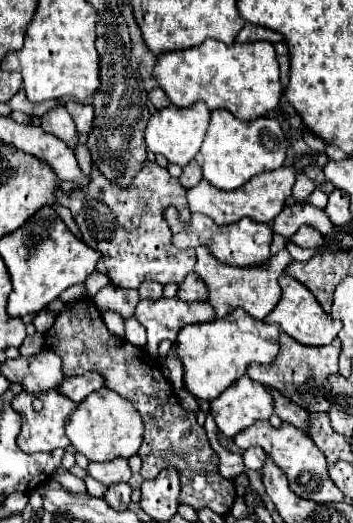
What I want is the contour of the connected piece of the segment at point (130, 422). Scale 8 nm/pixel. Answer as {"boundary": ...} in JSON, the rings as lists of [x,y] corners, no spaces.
{"boundary":[[[110,388],[92,392],[66,420],[66,436],[70,438],[76,452],[84,454],[90,462],[106,462],[114,458],[130,458],[142,444],[144,424],[132,402],[122,398]]]}

